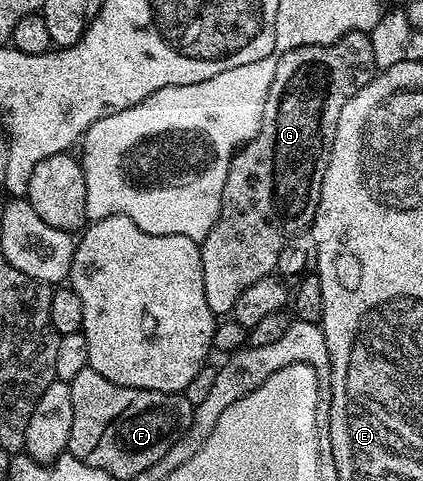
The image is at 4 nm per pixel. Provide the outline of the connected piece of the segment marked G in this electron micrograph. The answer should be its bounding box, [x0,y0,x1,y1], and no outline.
[199,31,378,315]

